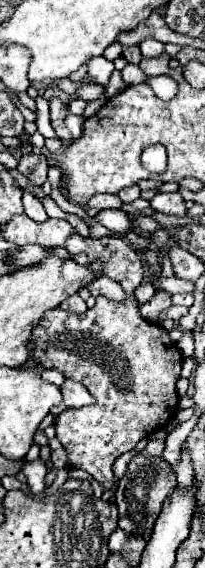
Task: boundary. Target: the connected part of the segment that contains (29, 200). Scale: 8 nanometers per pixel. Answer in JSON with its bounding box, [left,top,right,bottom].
[24,192,48,222]

